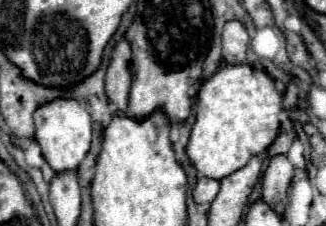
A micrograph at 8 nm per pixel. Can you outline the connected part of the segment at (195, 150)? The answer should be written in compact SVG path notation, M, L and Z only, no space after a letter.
M241 63L235 67L221 65L217 73L201 85L197 100L195 99L195 125L191 129L187 157L193 163L193 167L199 171L199 175L221 181L227 175L245 167L251 157L263 153L279 135L281 105L282 94L277 91L273 79L263 69L253 67L249 63Z

